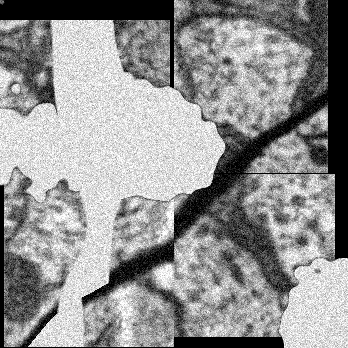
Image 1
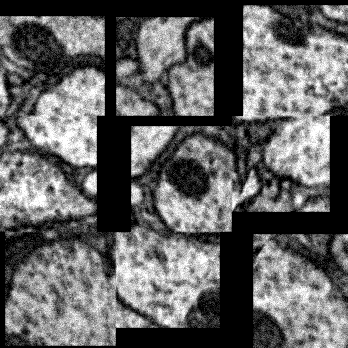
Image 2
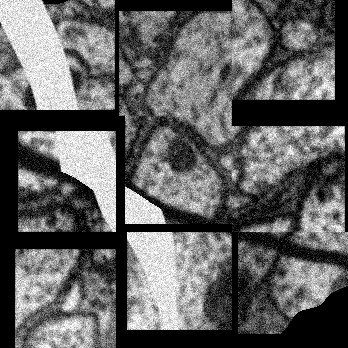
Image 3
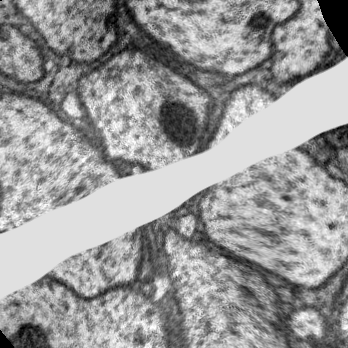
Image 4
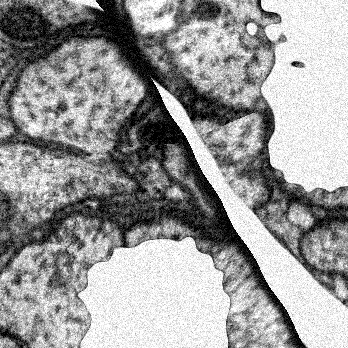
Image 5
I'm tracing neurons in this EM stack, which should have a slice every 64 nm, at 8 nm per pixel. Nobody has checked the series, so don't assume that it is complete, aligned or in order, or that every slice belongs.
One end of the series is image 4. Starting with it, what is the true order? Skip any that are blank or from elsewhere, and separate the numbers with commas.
4, 2, 3, 1, 5

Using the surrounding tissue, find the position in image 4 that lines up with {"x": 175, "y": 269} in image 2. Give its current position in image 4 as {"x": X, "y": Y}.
{"x": 65, "y": 189}

